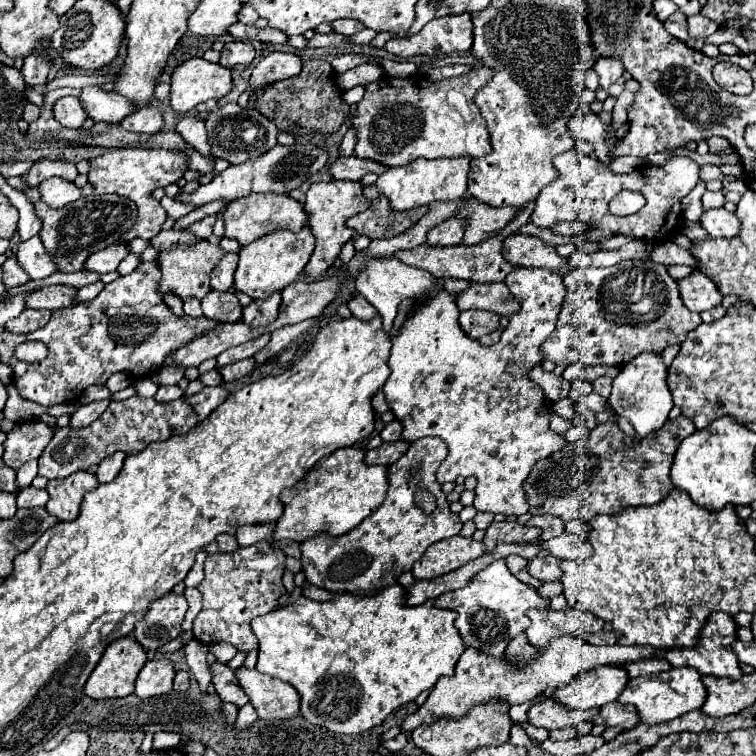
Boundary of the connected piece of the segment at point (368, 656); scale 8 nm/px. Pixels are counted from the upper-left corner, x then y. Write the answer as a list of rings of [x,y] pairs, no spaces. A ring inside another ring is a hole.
[[[400,584],[394,586],[386,586],[384,590],[380,590],[374,596],[356,596],[352,592],[344,592],[338,594],[336,598],[328,600],[328,602],[316,602],[310,600],[306,596],[300,596],[296,602],[288,604],[288,606],[280,606],[272,612],[268,612],[266,616],[258,616],[252,620],[252,632],[256,634],[258,642],[260,642],[260,650],[258,650],[258,664],[256,670],[260,670],[262,674],[280,678],[290,682],[298,692],[300,692],[300,702],[302,702],[302,716],[316,724],[316,726],[324,726],[330,732],[340,732],[340,734],[358,734],[364,732],[372,726],[382,724],[382,720],[392,714],[396,708],[412,702],[422,690],[428,690],[436,684],[436,680],[440,676],[452,676],[454,674],[454,666],[458,662],[458,656],[464,652],[464,644],[462,638],[454,626],[456,620],[456,612],[454,610],[444,610],[444,608],[436,608],[434,600],[428,600],[426,604],[420,606],[404,606],[404,588]]]

